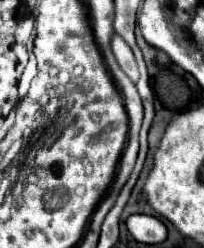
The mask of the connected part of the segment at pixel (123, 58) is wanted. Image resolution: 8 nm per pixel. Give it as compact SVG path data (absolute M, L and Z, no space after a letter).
M114 35L114 39L112 39L112 51L114 51L114 55L116 55L118 65L122 67L122 71L124 71L124 73L134 81L134 83L138 83L140 73L138 73L136 59L134 59L130 47L126 45L126 41L124 41L120 35Z

